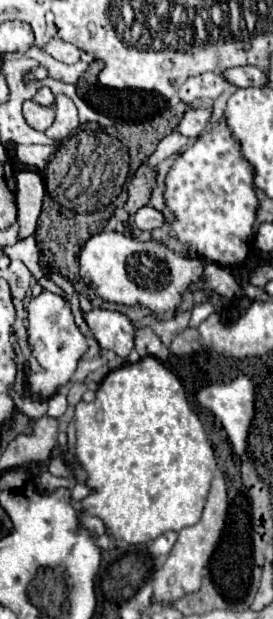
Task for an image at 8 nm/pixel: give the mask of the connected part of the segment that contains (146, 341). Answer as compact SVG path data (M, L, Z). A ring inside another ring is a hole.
M136 328L134 334L134 344L136 344L136 352L144 358L144 356L156 356L158 360L166 362L170 356L170 350L162 344L162 340L154 334L154 330L150 328Z

